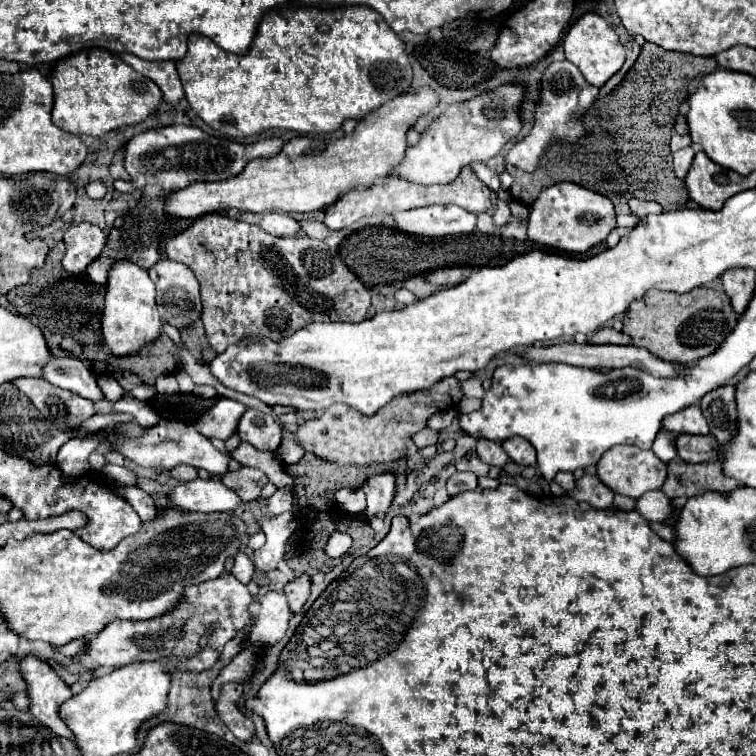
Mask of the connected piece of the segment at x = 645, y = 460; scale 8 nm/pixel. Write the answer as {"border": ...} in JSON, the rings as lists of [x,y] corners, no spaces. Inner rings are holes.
{"border":[[[619,445],[609,449],[597,463],[597,477],[615,493],[639,499],[647,491],[661,489],[667,479],[667,465],[651,449],[635,449],[633,445]]]}

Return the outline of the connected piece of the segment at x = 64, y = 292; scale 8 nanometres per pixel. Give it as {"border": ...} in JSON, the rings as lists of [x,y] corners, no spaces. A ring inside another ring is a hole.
{"border":[[[59,241],[47,255],[47,261],[41,269],[31,271],[31,283],[27,287],[13,289],[7,295],[7,301],[17,309],[19,315],[25,315],[33,325],[37,325],[49,345],[49,351],[55,349],[63,337],[73,337],[81,345],[103,345],[101,335],[101,309],[105,287],[93,283],[85,273],[71,275],[61,267],[65,245]]]}

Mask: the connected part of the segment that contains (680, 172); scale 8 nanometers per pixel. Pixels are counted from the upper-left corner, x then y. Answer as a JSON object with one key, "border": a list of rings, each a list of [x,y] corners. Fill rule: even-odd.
{"border":[[[685,147],[685,149],[677,151],[677,153],[673,153],[673,169],[675,169],[677,179],[685,181],[685,175],[687,175],[691,163],[693,163],[693,157],[695,157],[693,147]]]}

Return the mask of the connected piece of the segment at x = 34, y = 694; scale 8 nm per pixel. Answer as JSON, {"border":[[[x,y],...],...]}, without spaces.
{"border":[[[35,657],[23,659],[21,671],[29,683],[31,713],[35,715],[35,719],[49,727],[57,737],[73,741],[75,735],[59,715],[61,705],[71,699],[67,683],[63,683],[45,661],[39,661]]]}

